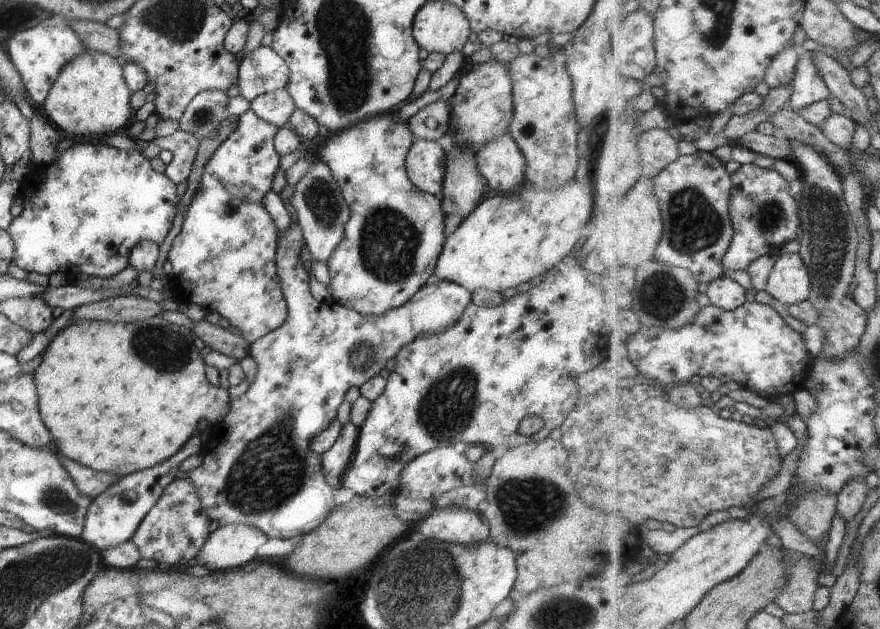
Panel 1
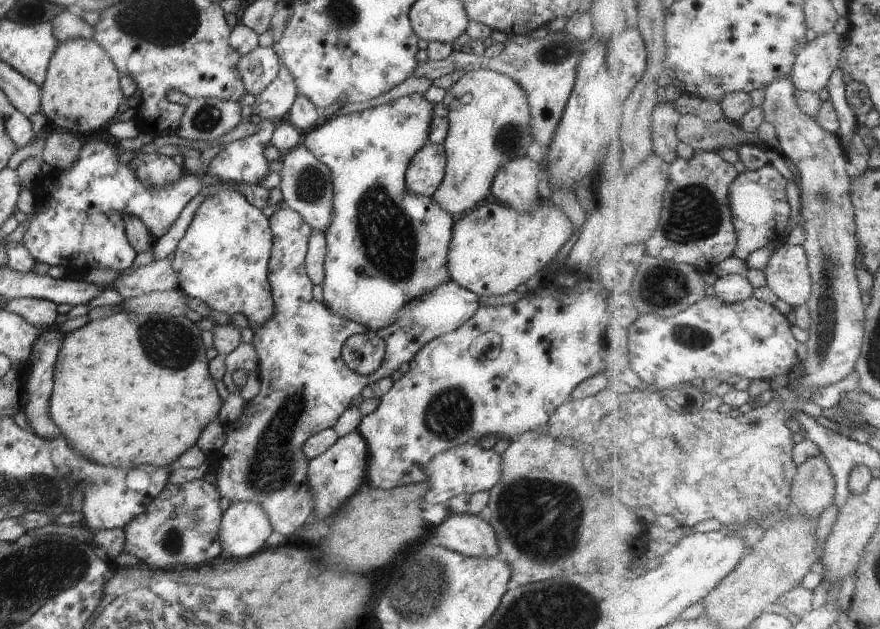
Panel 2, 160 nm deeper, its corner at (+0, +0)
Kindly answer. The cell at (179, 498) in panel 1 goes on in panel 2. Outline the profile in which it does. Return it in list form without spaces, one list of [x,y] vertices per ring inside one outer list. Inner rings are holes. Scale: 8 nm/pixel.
[[[210,477],[191,480],[173,486],[169,483],[153,498],[145,512],[129,520],[122,528],[125,536],[123,553],[131,554],[141,565],[163,571],[175,571],[181,566],[197,566],[217,558],[221,552],[219,524],[222,516],[219,508],[219,492]]]

